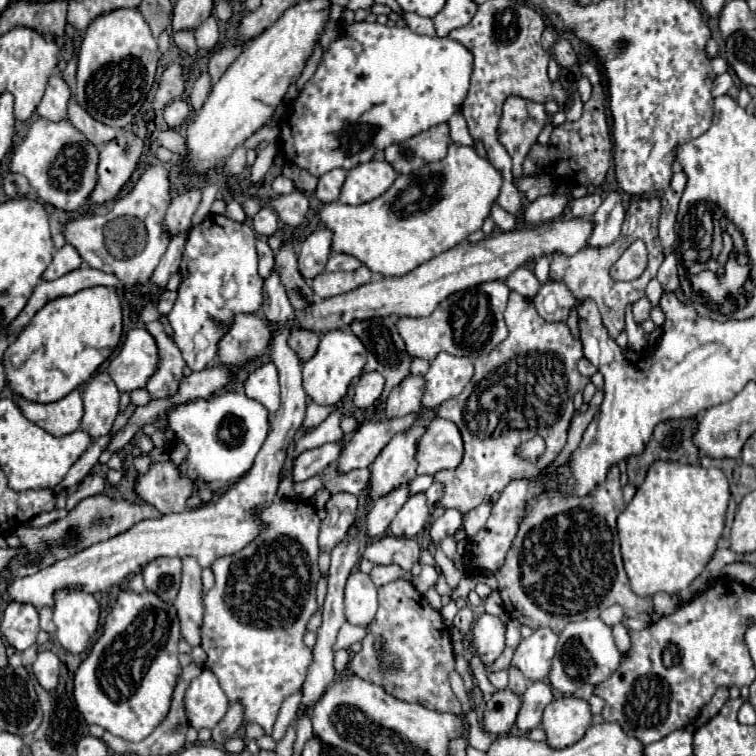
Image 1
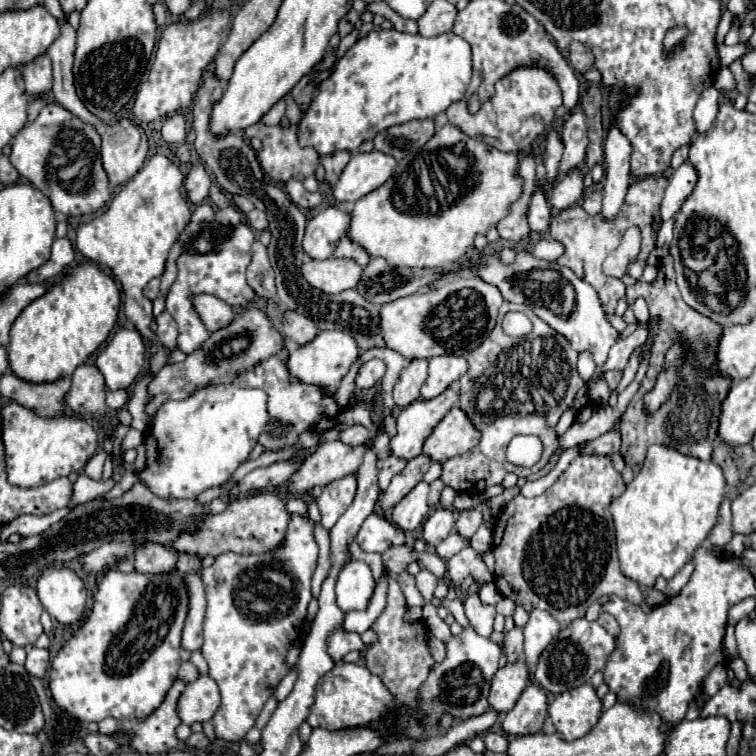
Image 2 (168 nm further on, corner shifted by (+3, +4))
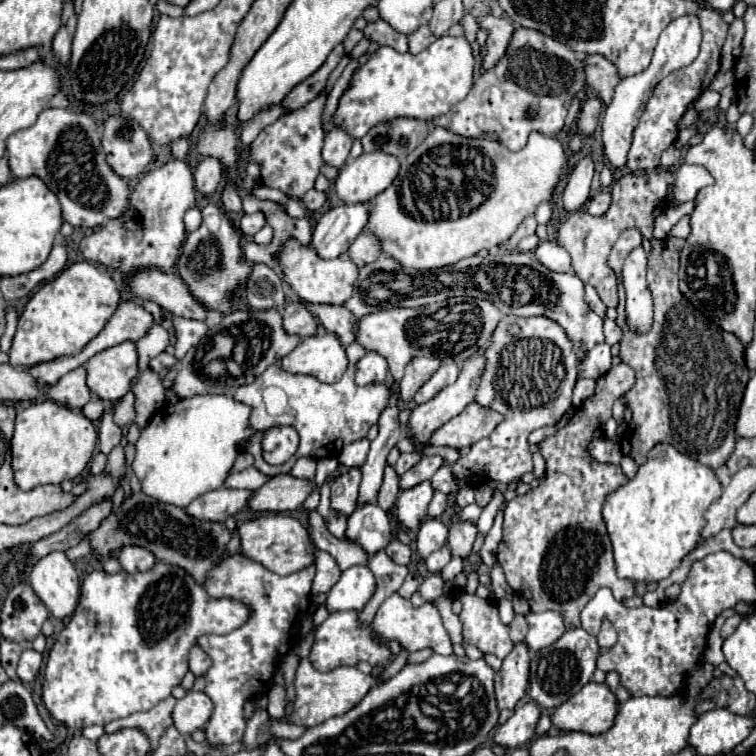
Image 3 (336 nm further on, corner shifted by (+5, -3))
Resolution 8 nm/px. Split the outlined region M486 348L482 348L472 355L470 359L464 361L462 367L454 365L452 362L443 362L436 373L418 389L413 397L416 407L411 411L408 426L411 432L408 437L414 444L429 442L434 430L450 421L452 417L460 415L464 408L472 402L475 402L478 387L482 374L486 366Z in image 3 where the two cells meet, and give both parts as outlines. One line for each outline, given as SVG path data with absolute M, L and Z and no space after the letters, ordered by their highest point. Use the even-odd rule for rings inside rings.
M482 348L476 354L472 355L470 359L464 361L464 364L460 367L458 378L456 378L454 383L451 383L448 387L444 387L430 401L426 401L426 403L421 403L420 405L416 404L416 407L411 411L410 420L408 421L408 426L411 428L408 437L411 442L414 444L429 442L434 430L444 425L447 421L450 421L452 417L460 415L467 405L475 402L477 390L486 366L487 359L485 352L486 348Z
M443 362L436 373L418 389L418 392L413 397L414 403L420 405L430 401L439 391L444 387L448 387L458 378L460 367L454 365L452 362Z

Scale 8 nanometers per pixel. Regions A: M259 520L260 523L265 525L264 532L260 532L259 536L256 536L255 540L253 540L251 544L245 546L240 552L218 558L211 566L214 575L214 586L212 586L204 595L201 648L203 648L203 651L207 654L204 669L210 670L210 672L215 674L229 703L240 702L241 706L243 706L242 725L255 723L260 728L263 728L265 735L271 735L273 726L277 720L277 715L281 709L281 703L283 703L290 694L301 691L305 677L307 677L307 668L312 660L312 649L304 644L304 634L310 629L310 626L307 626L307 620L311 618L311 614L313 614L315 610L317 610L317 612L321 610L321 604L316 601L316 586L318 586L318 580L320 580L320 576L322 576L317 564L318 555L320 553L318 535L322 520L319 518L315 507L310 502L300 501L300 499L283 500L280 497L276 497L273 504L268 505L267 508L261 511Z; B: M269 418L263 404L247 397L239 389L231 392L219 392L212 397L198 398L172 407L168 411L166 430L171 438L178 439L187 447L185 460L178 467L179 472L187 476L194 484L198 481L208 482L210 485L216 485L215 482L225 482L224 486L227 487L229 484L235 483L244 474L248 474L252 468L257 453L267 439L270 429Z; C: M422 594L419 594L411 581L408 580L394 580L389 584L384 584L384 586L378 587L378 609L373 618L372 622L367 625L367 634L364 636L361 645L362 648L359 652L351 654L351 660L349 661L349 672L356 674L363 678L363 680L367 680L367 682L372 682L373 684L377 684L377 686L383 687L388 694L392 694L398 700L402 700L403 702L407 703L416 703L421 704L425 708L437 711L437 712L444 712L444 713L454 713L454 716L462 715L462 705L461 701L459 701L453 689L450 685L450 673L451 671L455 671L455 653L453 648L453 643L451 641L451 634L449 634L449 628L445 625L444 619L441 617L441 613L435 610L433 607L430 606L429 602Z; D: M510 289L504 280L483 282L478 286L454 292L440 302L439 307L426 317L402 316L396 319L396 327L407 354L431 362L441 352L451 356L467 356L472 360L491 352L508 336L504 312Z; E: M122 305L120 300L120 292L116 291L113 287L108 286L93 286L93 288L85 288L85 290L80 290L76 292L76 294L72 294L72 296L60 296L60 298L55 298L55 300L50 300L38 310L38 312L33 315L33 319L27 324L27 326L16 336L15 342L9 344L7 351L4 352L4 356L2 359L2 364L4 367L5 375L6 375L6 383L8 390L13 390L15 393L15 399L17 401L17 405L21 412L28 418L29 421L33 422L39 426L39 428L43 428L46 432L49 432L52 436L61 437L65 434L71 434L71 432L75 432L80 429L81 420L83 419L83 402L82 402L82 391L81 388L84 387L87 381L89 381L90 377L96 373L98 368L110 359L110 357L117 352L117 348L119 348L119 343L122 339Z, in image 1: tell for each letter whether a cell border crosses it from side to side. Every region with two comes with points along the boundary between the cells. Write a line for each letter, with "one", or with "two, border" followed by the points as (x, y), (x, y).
A: one
B: one
C: one
D: one
E: two, border (80, 389), (75, 387), (59, 399), (47, 403), (33, 401), (20, 395), (15, 396)

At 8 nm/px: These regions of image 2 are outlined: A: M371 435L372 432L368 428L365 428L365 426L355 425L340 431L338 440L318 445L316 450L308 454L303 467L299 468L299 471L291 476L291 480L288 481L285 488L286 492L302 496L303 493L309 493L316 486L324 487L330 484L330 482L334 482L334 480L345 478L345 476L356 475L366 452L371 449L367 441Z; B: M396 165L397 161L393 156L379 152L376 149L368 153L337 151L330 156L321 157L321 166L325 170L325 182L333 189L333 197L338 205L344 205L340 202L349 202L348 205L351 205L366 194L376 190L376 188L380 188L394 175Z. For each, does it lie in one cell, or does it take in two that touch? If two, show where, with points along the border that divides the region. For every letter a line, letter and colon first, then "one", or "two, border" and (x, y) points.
A: two, border (338, 439), (350, 445), (357, 445), (367, 441)
B: two, border (353, 153), (339, 174), (339, 178), (331, 187)

